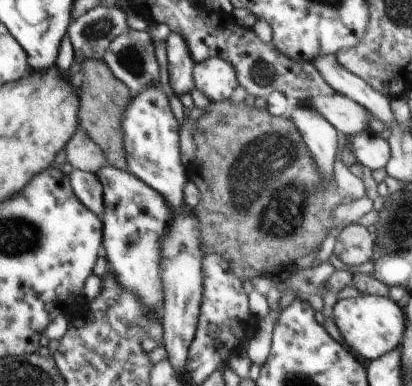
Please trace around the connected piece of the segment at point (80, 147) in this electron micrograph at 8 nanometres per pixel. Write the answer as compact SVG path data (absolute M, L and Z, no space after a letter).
M83 128L76 131L74 138L67 144L66 158L74 169L96 173L102 166L108 165L106 154L102 154L99 145Z

